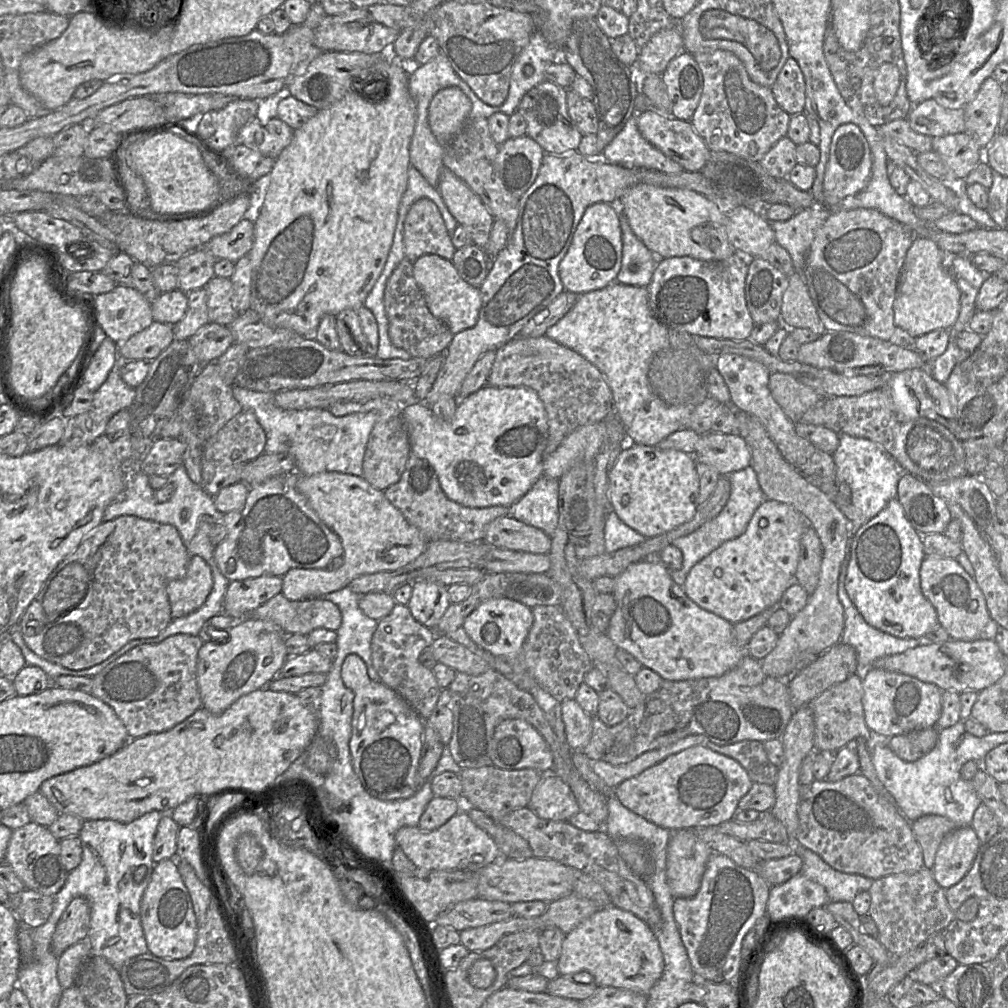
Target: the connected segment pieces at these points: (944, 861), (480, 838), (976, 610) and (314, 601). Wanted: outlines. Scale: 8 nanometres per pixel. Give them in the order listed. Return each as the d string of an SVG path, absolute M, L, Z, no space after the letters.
M963 826L946 835L936 852L933 876L948 889L963 879L972 867L980 841L971 826Z
M464 802L462 810L439 828L426 831L418 826L405 826L396 832L395 841L396 846L404 851L418 869L477 869L501 858L496 842L471 820L465 810Z
M926 556L920 568L920 585L923 595L937 612L939 625L948 632L951 639L967 642L995 640L1000 626L990 616L976 580L956 559Z
M281 592L253 610L248 617L273 622L286 635L306 636L317 628L336 631L342 622L338 606L323 597L289 600Z

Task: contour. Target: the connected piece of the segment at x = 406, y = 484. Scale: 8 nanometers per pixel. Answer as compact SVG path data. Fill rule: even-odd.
M410 455L399 481L389 486L383 493L386 499L402 513L407 522L421 532L427 542L483 541L486 526L494 519L511 513L511 507L466 507L450 500L441 489L431 464L414 455Z

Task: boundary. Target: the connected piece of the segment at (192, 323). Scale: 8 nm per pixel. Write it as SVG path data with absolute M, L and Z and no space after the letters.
M205 287L187 293L188 306L184 317L173 326L175 340L187 340L203 325L209 323Z

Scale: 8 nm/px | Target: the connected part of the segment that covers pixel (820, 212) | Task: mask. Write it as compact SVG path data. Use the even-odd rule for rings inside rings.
M815 205L798 210L786 221L770 222L775 242L788 252L796 272L801 273L815 233L830 213L828 207Z

